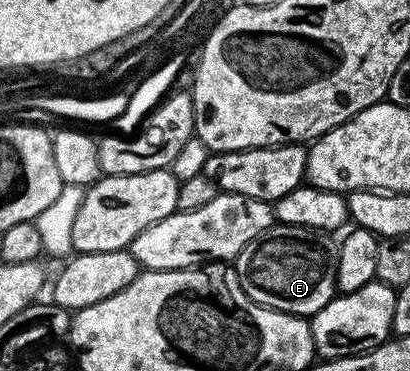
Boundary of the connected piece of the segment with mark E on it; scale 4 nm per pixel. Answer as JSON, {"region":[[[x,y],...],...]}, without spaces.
{"region":[[[279,223],[265,233],[253,237],[239,258],[234,260],[235,272],[239,274],[241,289],[253,301],[290,315],[310,317],[317,314],[337,294],[337,261],[339,249],[326,231],[314,231],[308,227],[294,227]]]}

